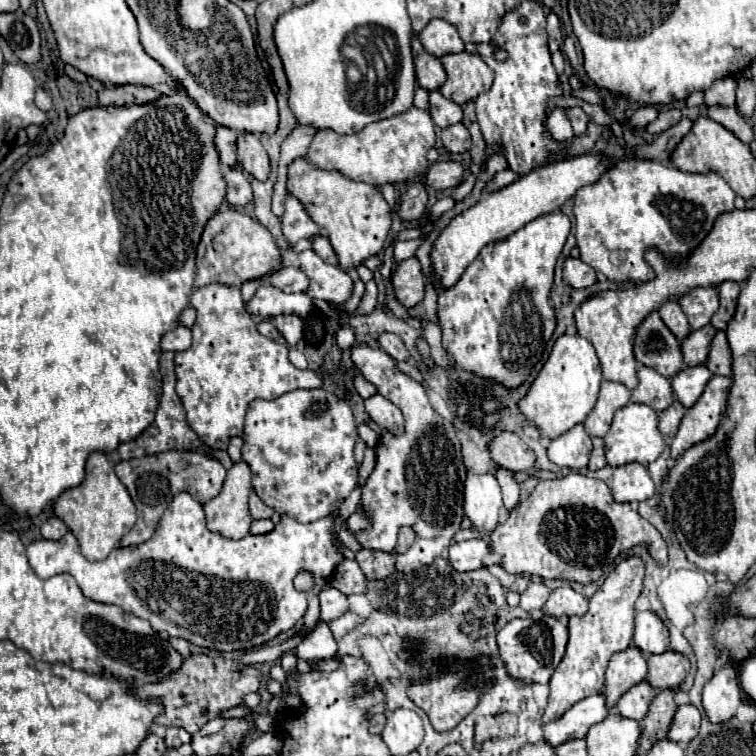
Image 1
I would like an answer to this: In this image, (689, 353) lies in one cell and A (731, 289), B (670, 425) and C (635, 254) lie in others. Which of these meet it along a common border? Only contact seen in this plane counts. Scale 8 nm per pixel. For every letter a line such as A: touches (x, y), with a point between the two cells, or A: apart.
A: touches (713, 326)
B: apart
C: apart

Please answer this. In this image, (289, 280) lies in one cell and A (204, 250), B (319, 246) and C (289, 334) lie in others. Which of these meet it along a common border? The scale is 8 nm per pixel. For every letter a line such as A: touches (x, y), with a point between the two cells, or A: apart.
A: touches (276, 270)
B: apart
C: apart

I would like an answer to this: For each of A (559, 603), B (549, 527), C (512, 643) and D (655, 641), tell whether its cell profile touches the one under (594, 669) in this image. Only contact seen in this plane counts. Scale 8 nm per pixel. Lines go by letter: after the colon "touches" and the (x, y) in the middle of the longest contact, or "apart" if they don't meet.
A: touches (582, 614)
B: touches (609, 573)
C: touches (563, 655)
D: touches (633, 631)

